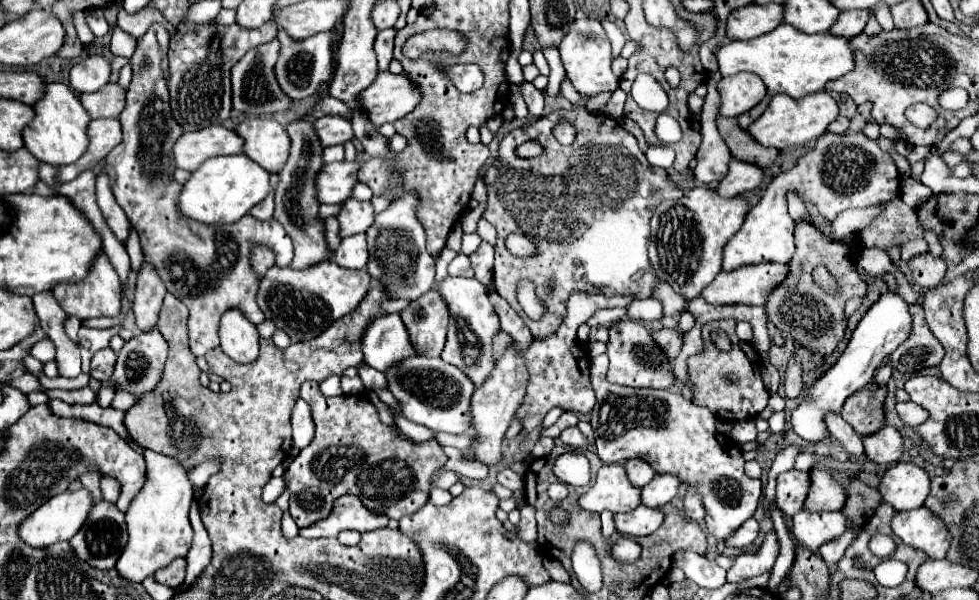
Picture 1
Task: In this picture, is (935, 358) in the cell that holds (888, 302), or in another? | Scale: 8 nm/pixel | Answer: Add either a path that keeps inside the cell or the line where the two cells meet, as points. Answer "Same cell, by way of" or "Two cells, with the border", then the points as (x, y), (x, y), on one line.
Two cells, with the border (889, 360), (891, 353), (895, 351), (895, 349), (898, 349), (899, 345), (902, 345), (911, 334), (912, 315), (910, 312), (910, 306)

